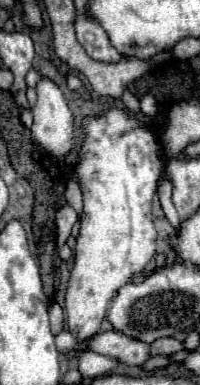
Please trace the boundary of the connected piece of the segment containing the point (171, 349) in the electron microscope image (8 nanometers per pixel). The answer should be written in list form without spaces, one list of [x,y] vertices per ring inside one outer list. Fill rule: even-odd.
[[[164,337],[162,341],[150,345],[150,357],[156,357],[156,355],[174,355],[178,351],[182,351],[182,343],[172,339],[172,337]]]

